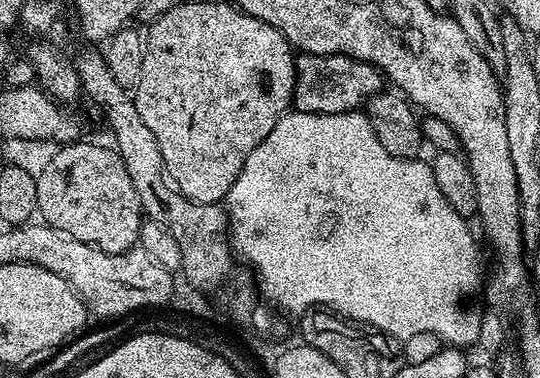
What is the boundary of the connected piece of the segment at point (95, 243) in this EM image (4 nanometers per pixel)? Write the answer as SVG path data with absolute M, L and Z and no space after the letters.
M78 140L65 145L53 154L53 159L42 168L37 180L37 209L44 225L54 226L75 240L83 240L83 244L94 250L121 254L124 250L132 250L138 245L141 236L143 211L141 201L135 192L135 184L131 184L131 176L127 176L127 168L116 149L96 146L93 142Z

